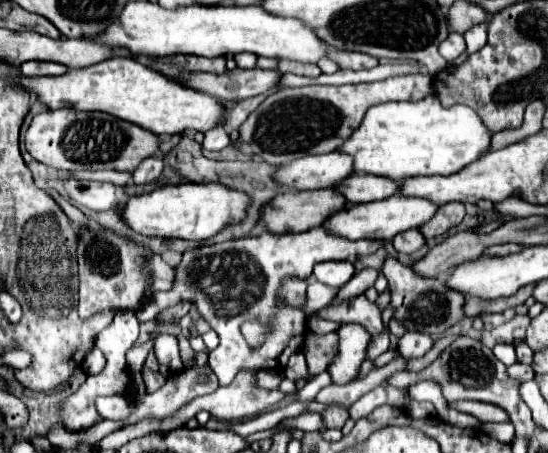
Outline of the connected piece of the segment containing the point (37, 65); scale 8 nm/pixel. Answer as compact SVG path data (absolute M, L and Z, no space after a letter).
M23 62L21 64L21 74L27 78L37 78L37 76L61 76L67 72L61 64L55 62Z

